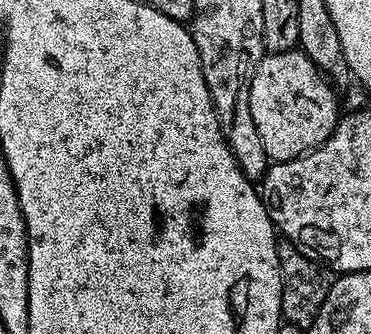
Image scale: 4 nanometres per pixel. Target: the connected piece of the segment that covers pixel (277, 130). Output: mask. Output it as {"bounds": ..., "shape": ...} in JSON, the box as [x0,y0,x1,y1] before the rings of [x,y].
{"bounds":[250,49,342,160],"shape":[[[293,49],[265,54],[250,85],[250,114],[254,116],[254,125],[258,125],[258,133],[262,133],[262,143],[266,145],[269,160],[300,159],[322,146],[342,118],[342,111],[336,108],[336,94],[337,88],[328,76],[319,71],[303,51]]]}

